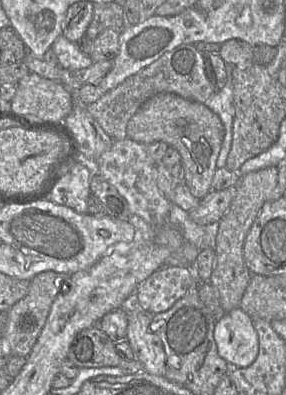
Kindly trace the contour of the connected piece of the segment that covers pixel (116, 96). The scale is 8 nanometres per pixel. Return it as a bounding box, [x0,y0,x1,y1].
[87,44,214,141]

